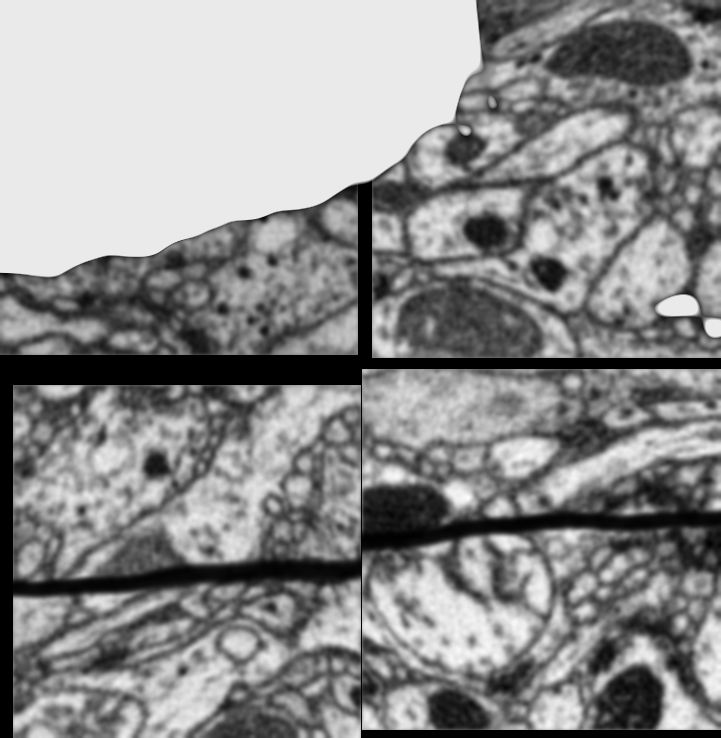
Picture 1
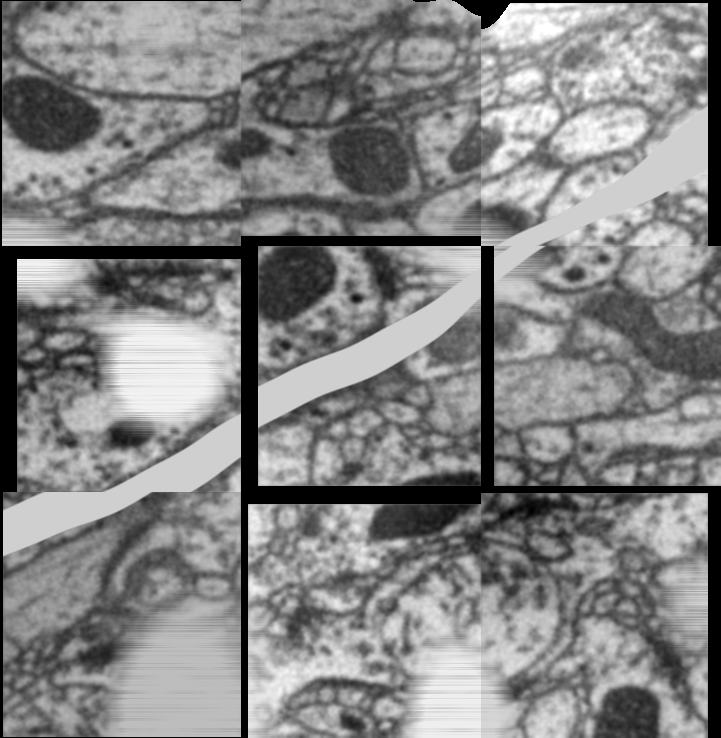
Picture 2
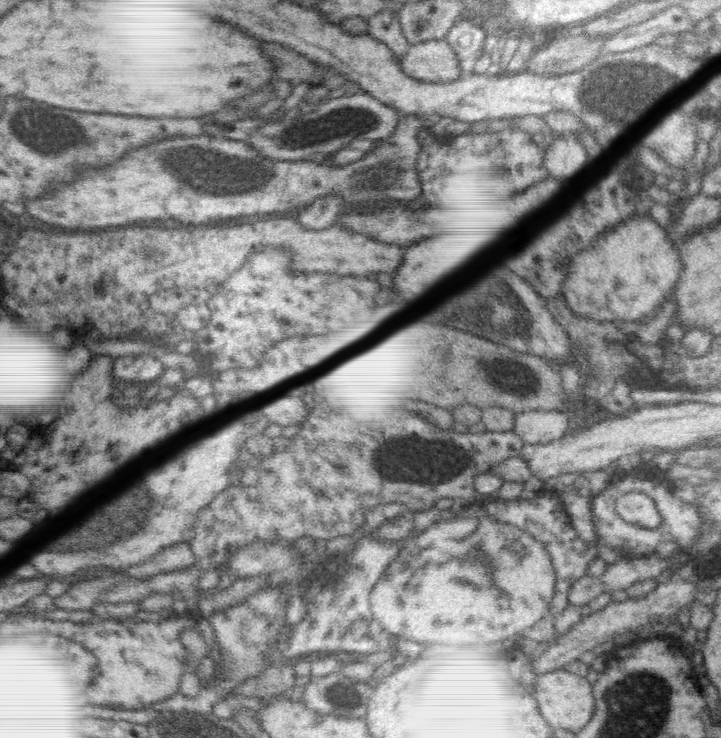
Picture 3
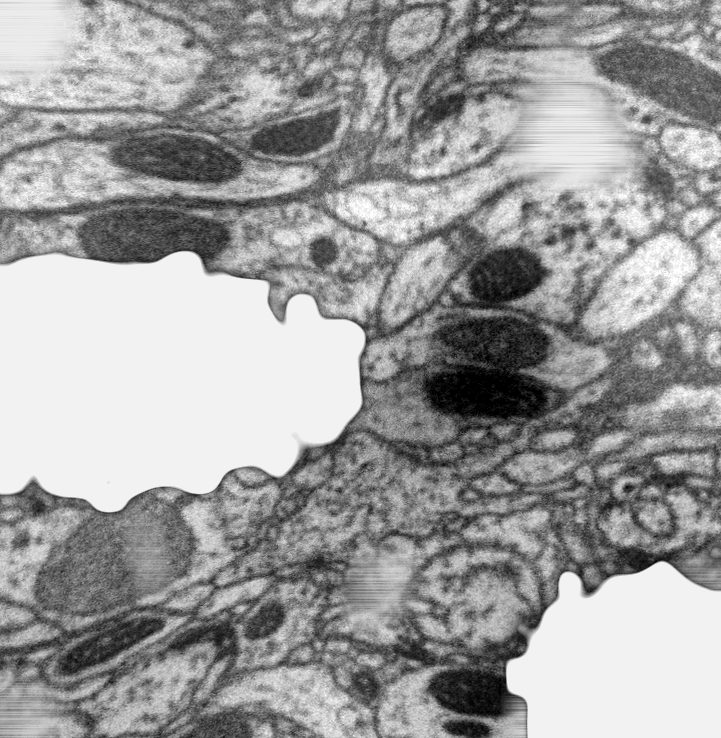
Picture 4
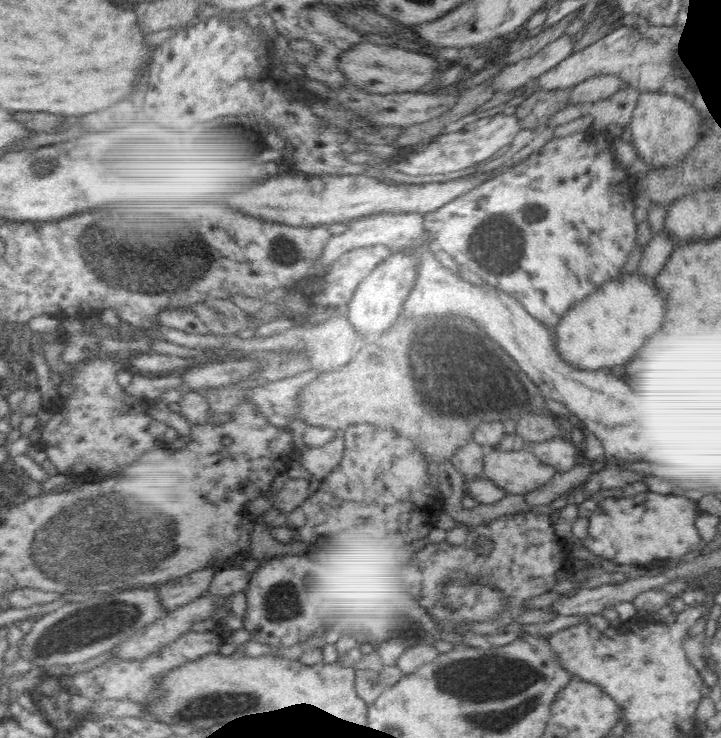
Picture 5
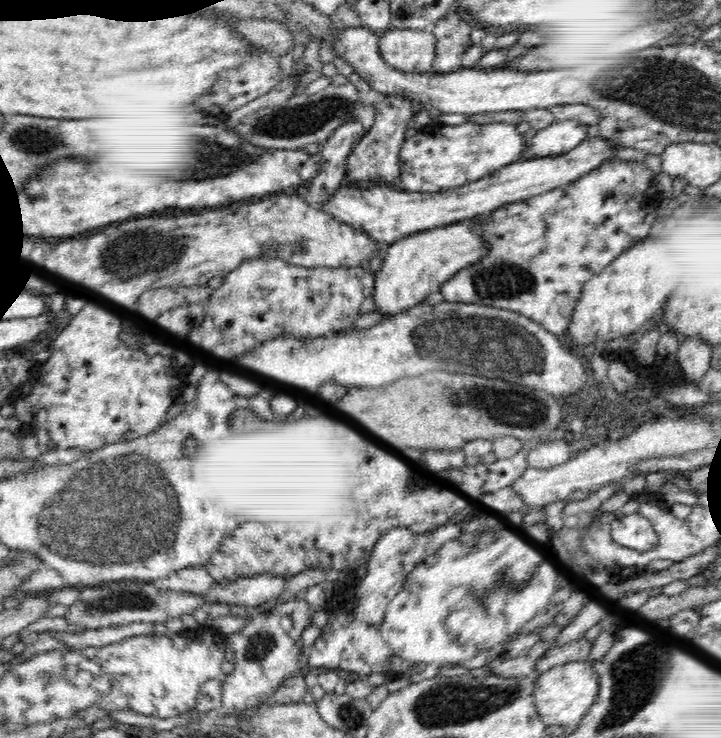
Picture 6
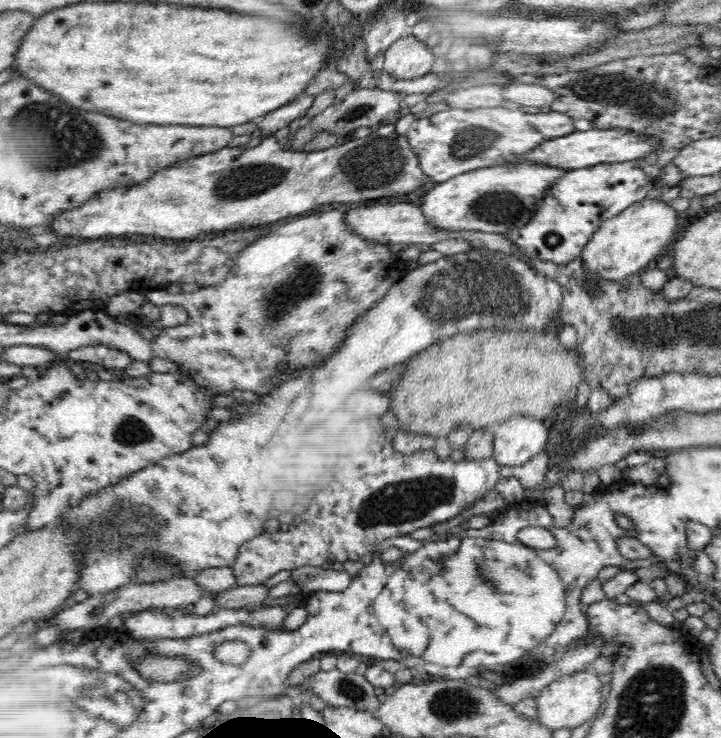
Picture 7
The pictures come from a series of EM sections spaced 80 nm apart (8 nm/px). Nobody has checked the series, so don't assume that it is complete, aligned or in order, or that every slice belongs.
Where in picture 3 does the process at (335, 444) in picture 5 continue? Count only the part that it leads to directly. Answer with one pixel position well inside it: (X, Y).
(286, 410)

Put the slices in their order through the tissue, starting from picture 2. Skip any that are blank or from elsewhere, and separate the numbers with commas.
2, 7, 1, 3, 6, 4, 5

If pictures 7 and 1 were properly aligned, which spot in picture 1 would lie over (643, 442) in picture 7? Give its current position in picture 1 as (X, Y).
(674, 451)

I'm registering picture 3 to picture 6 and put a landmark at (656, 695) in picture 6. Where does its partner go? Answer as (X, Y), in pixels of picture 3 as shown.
(652, 729)

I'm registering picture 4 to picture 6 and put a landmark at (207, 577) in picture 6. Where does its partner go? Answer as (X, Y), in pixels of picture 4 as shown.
(215, 587)

